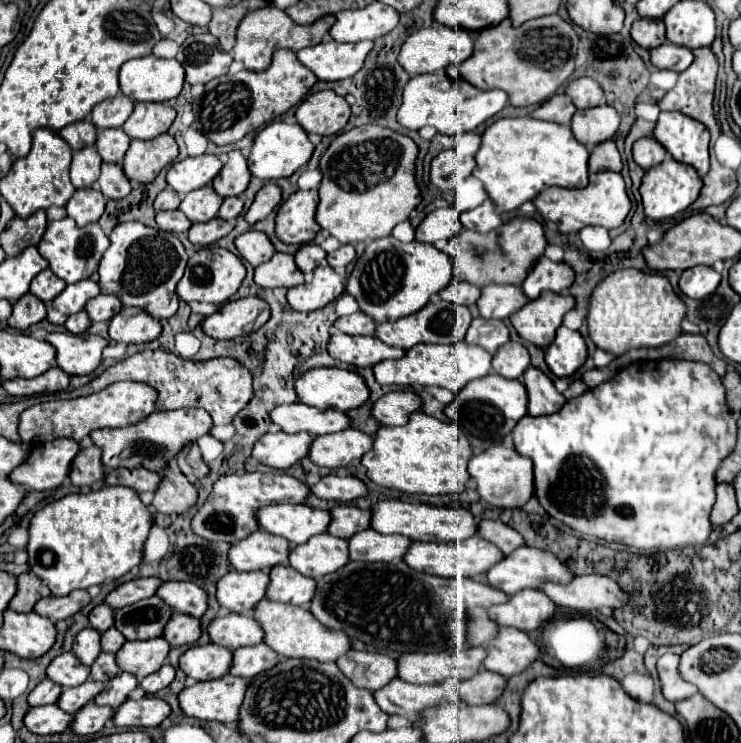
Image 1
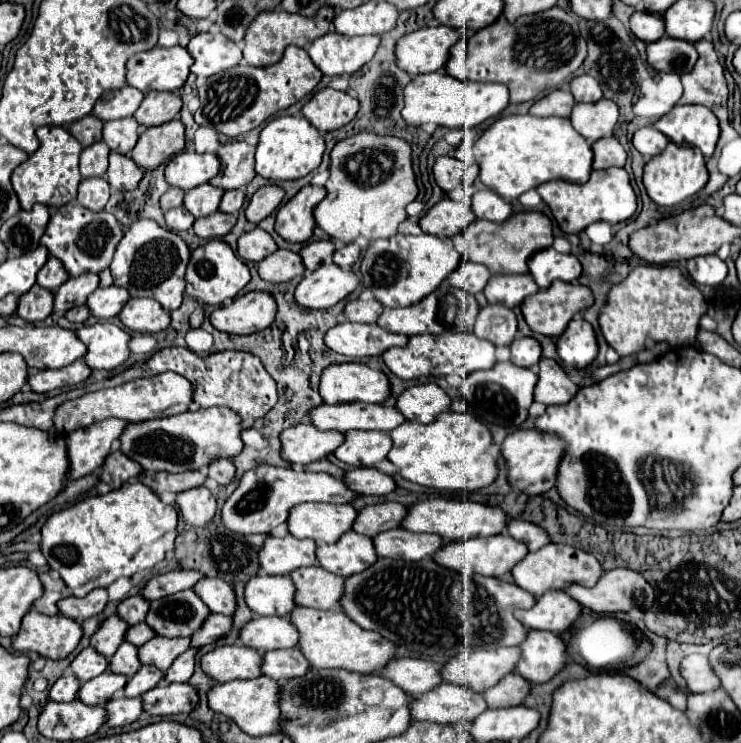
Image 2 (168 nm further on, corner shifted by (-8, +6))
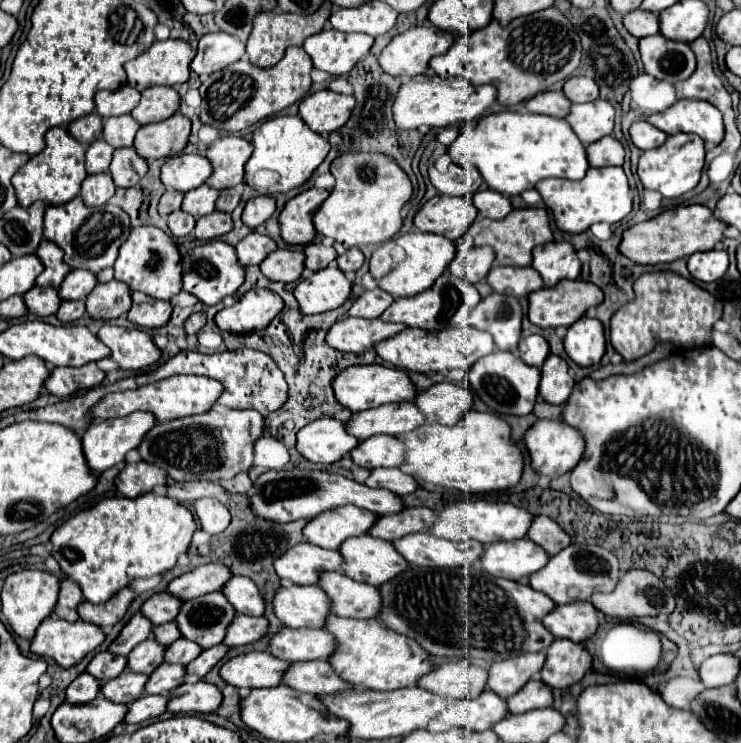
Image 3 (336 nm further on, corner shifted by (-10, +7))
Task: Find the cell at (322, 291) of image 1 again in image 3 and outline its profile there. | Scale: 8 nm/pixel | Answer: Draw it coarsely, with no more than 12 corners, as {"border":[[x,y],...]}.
{"border":[[336,263],[294,289],[304,315],[338,309],[352,283]]}

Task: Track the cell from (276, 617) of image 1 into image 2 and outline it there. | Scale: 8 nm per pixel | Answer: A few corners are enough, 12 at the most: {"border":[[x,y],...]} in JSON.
{"border":[[296,608],[314,668],[380,674],[396,644],[342,610]]}

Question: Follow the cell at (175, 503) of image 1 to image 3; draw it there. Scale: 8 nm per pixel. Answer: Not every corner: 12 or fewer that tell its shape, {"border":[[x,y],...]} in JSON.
{"border":[[212,497],[194,501],[200,527],[222,533],[232,519],[226,505]]}

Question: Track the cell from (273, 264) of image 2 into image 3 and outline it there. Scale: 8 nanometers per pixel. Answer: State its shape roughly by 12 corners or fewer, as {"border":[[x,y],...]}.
{"border":[[276,249],[260,263],[270,281],[298,281],[304,253]]}

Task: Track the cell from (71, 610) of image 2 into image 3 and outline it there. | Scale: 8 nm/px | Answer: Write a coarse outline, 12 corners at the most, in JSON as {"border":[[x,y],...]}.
{"border":[[122,589],[106,605],[82,601],[78,617],[98,627],[112,627],[136,595]]}

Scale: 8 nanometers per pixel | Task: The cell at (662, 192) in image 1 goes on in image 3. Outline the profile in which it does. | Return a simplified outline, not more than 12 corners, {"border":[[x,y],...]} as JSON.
{"border":[[668,137],[642,153],[644,189],[674,199],[698,185],[704,141]]}

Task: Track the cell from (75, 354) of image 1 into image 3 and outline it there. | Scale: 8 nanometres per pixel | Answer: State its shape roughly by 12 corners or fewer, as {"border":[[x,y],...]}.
{"border":[[102,325],[98,339],[120,369],[144,369],[160,359],[142,329]]}

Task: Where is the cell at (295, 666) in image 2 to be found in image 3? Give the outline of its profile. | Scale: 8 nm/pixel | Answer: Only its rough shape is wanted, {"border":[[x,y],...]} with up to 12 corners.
{"border":[[296,661],[284,685],[310,695],[348,689],[326,661]]}

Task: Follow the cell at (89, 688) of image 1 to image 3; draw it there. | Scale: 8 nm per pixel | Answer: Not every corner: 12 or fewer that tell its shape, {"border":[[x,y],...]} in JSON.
{"border":[[122,671],[100,693],[114,703],[132,703],[144,691],[146,675]]}

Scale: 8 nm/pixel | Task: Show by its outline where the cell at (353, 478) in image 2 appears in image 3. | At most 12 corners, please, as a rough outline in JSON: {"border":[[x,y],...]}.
{"border":[[398,467],[372,469],[364,485],[408,495],[418,487]]}

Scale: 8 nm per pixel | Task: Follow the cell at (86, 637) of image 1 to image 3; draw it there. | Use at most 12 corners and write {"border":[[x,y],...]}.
{"border":[[134,613],[108,651],[128,655],[152,635],[152,623]]}

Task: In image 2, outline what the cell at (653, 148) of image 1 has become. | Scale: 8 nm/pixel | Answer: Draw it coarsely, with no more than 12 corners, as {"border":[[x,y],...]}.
{"border":[[654,126],[636,130],[634,148],[646,158],[660,154],[668,140]]}

